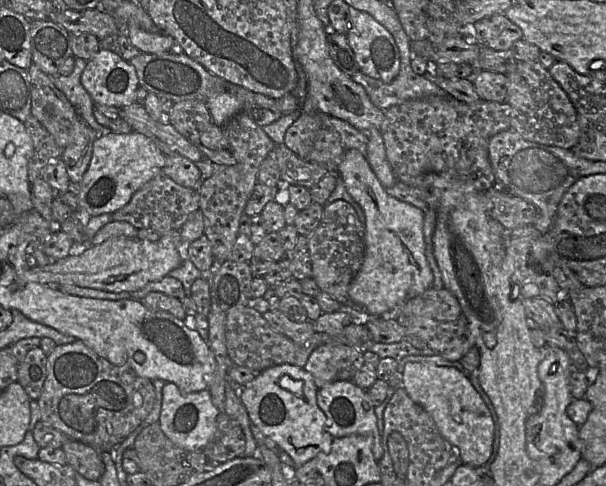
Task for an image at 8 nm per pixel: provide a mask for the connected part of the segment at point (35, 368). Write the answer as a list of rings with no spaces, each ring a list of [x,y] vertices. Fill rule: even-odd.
[[[35,347],[27,352],[18,369],[18,382],[32,400],[37,401],[42,394],[47,377],[48,355]]]

